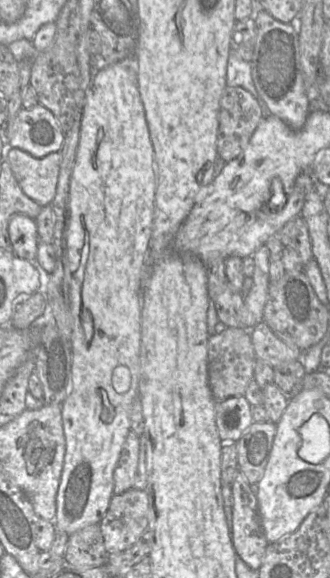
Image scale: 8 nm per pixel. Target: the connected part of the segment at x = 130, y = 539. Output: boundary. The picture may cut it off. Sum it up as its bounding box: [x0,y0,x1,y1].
[99,488,151,554]

